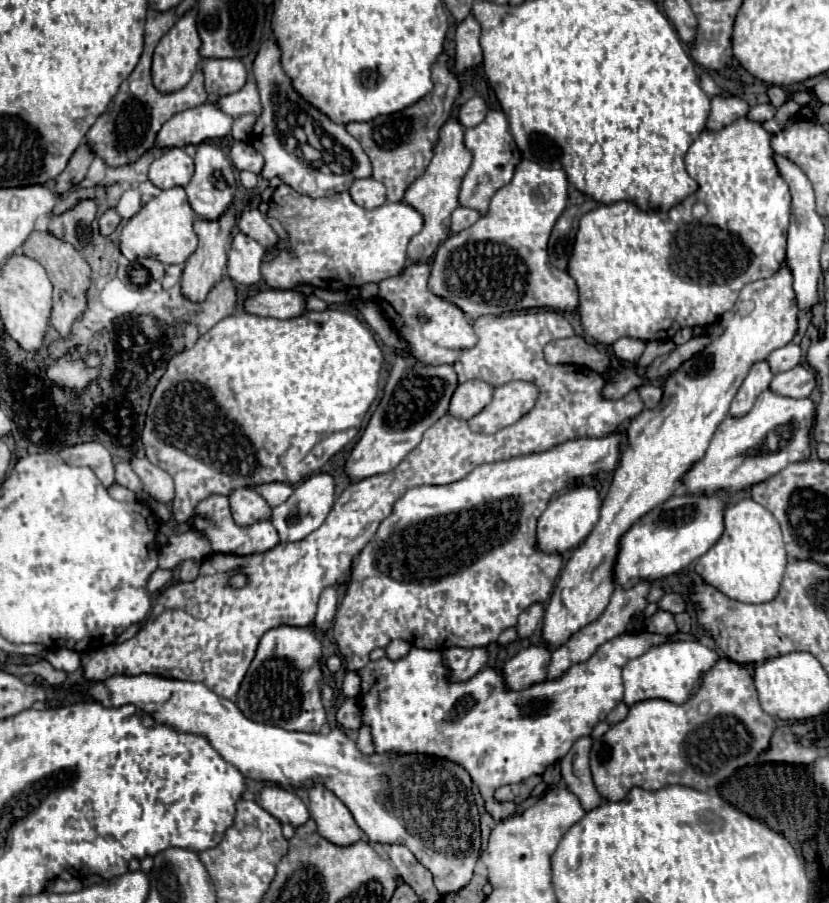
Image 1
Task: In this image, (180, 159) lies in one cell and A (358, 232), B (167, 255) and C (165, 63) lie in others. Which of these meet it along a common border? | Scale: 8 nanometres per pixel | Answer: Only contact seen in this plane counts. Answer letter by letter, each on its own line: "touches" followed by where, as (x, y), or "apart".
A: apart
B: touches (171, 187)
C: apart

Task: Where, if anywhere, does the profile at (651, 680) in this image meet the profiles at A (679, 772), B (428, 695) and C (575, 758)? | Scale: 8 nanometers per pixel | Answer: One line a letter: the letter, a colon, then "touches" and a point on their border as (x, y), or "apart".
A: touches (678, 703)
B: touches (637, 657)
C: apart

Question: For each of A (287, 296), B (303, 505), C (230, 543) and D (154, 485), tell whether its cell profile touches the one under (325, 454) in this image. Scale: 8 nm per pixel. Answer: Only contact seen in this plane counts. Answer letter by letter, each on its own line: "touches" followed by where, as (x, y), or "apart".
A: touches (271, 316)
B: touches (307, 477)
C: touches (204, 499)
D: touches (167, 473)

